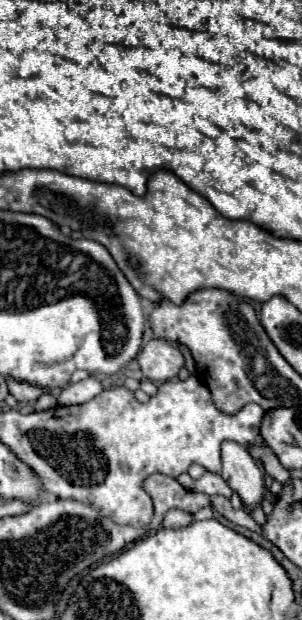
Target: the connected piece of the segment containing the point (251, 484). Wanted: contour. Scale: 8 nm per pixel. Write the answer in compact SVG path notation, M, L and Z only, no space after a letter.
M234 440L222 444L222 478L242 498L244 504L256 506L262 502L264 478L248 450Z

